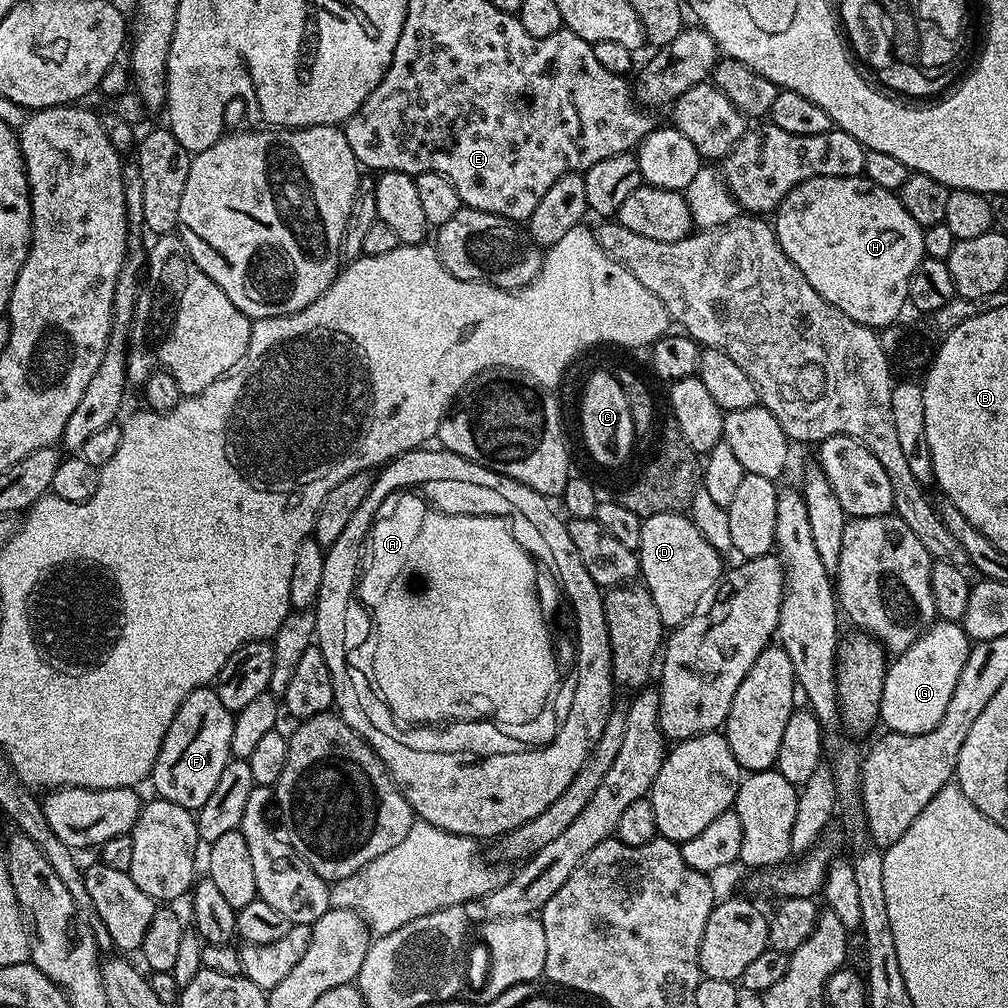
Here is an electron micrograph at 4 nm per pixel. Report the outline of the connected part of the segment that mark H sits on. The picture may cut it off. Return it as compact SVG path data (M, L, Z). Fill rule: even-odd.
M863 174L810 178L786 194L774 213L774 227L786 258L802 270L806 282L826 302L867 328L883 330L897 323L900 311L908 304L910 278L925 258L924 229L910 218L897 193L874 186Z

